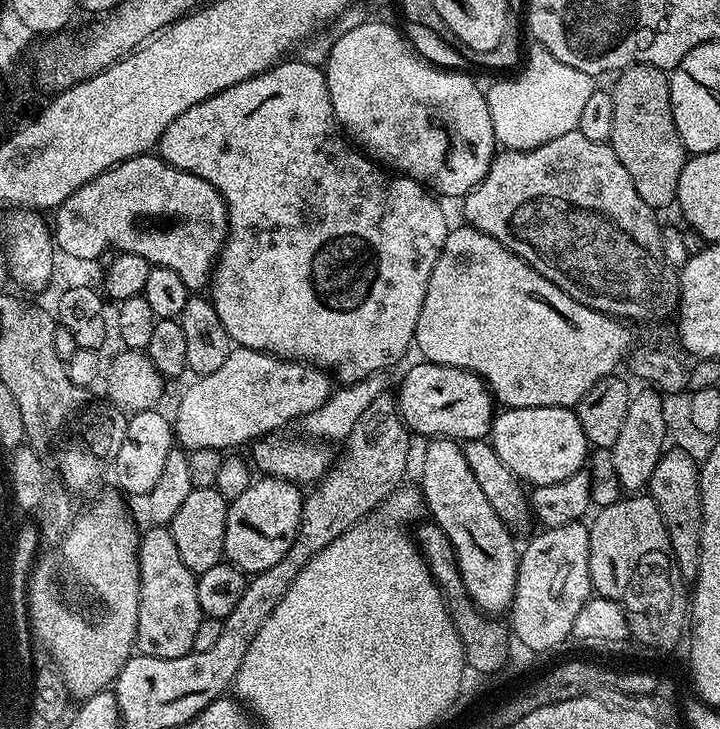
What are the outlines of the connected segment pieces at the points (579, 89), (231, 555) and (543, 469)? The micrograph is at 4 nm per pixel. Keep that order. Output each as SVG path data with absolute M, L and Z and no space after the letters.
M538 43L531 47L529 52L527 49L521 76L500 80L486 88L497 145L508 150L537 148L554 138L562 138L562 134L577 131L582 109L594 91L593 77L587 72L574 70L574 66L566 66L566 62L558 62L550 50Z
M261 475L253 479L244 493L228 505L224 560L245 574L265 572L278 566L282 554L290 550L290 542L298 534L305 493L297 484L277 476Z
M504 408L493 419L490 442L521 482L553 484L581 471L590 456L590 445L571 408Z

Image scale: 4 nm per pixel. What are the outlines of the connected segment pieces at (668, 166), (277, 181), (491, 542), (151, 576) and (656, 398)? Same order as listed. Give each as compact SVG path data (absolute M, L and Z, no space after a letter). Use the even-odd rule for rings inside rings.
M632 64L623 69L615 77L616 85L610 88L614 102L614 130L610 141L614 154L618 154L618 162L626 166L626 174L634 181L634 190L638 190L638 198L646 202L654 210L673 207L678 194L678 178L682 178L686 153L684 143L674 126L674 114L670 106L669 73L662 68L649 64Z
M285 58L254 78L238 82L190 106L186 114L178 114L178 118L174 118L162 134L158 155L170 166L210 182L210 186L214 186L224 199L228 211L228 237L212 270L210 299L233 345L271 352L274 356L283 356L285 360L298 360L324 370L336 368L335 379L340 379L339 383L347 386L372 372L391 369L391 364L398 363L407 354L408 347L413 347L418 314L422 314L422 302L426 298L426 286L430 282L434 262L438 262L438 254L448 237L450 223L444 217L444 208L439 204L441 201L419 180L401 174L387 176L388 172L379 163L373 162L363 151L355 152L356 148L349 143L337 123L325 73L303 58L292 59Z
M432 438L427 441L428 449L424 452L424 465L420 468L420 488L423 503L432 511L431 519L450 538L450 546L456 555L458 570L462 574L464 589L472 603L485 614L507 613L512 607L514 586L518 574L518 544L512 541L509 525L503 524L494 514L494 506L486 502L486 494L482 494L482 486L478 486L474 474L464 457L464 449L455 440Z
M148 526L148 529L143 529L140 538L140 548L138 549L138 574L140 575L140 597L138 598L138 630L136 631L135 651L139 653L139 655L149 656L150 658L182 658L182 654L192 651L192 647L194 646L194 634L206 617L202 606L198 606L197 573L191 572L186 566L186 562L182 562L182 557L178 554L178 545L175 544L174 538L172 537L171 527Z
M651 387L633 393L629 399L626 417L618 433L617 441L612 447L614 458L614 472L618 476L619 484L623 491L634 494L643 491L650 475L654 472L660 457L663 455L666 438L666 418L664 416L663 397L661 393Z

